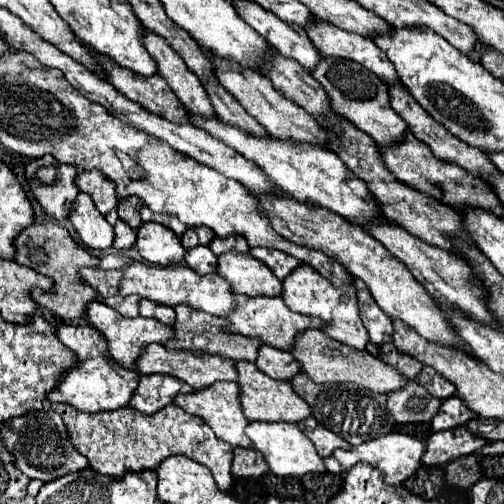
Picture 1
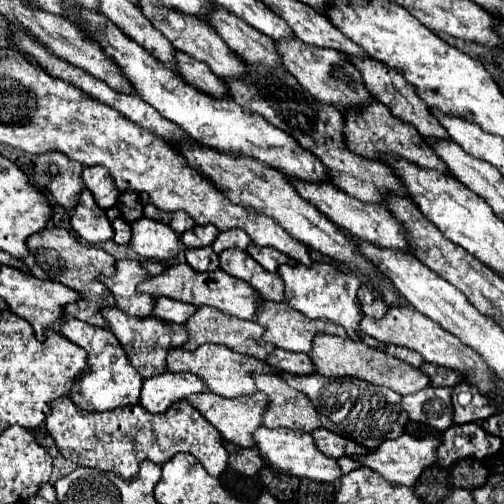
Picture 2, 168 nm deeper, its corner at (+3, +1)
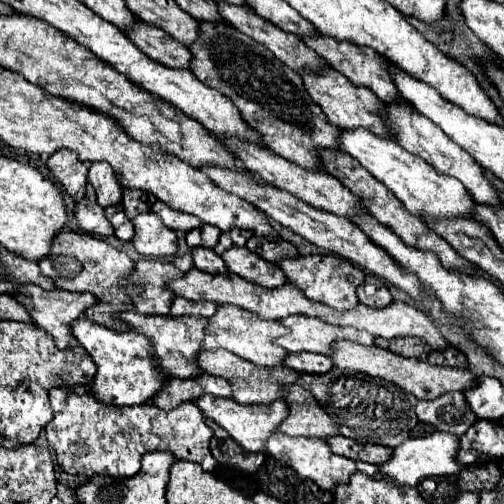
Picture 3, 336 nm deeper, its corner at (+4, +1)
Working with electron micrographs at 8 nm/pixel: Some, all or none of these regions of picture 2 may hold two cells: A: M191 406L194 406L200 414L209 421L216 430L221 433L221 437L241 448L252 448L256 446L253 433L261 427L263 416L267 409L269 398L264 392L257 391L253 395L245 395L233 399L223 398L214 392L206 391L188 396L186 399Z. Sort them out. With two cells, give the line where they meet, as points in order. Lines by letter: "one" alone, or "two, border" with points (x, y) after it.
A: one

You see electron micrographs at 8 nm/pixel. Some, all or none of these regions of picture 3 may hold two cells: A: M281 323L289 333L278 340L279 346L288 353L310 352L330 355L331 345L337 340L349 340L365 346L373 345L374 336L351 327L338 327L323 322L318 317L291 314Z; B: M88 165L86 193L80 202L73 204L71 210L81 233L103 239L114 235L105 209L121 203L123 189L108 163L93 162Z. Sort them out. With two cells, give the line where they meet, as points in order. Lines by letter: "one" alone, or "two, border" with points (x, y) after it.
A: one
B: two, border (87, 183), (93, 188), (97, 203), (105, 208)

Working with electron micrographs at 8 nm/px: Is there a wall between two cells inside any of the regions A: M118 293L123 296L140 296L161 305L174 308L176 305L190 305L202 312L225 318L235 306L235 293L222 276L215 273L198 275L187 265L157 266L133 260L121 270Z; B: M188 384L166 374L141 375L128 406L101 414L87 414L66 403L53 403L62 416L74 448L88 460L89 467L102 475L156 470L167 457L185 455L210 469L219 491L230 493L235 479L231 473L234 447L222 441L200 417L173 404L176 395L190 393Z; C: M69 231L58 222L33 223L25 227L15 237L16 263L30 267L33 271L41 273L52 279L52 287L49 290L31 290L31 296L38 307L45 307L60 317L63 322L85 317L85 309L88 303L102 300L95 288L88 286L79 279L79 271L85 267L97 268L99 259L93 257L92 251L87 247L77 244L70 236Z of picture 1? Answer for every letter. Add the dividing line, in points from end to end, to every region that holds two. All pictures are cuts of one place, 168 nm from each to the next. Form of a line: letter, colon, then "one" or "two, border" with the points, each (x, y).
A: one
B: two, border (172, 404), (166, 404), (150, 414), (144, 414), (128, 406)
C: one

